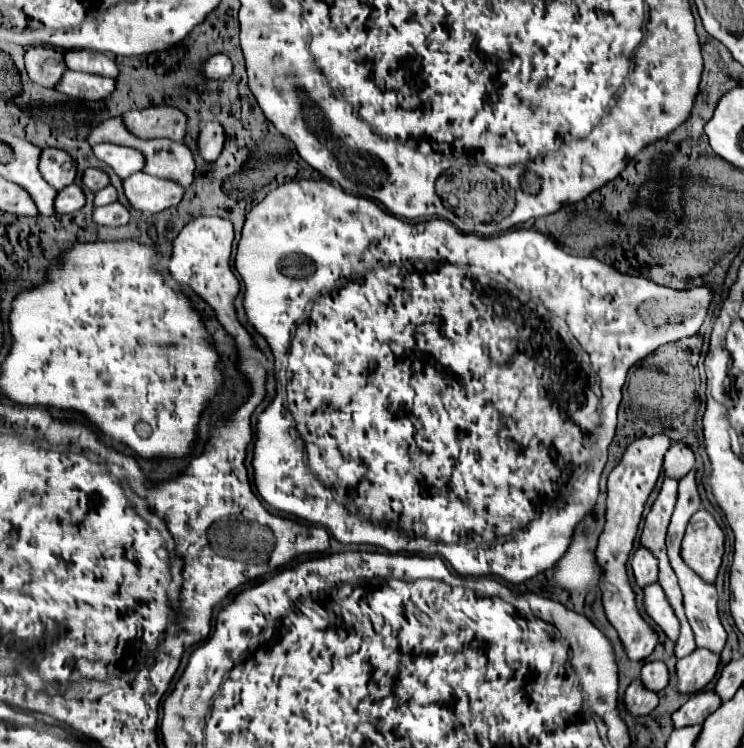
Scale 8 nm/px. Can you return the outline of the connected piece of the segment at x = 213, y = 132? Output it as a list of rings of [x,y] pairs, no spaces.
[[[210,121],[198,137],[198,153],[206,163],[212,163],[220,157],[224,145],[224,129],[218,121]]]

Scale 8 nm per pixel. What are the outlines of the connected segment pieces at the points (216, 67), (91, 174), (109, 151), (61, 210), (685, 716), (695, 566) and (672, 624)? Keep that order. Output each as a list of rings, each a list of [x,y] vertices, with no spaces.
[[[216,53],[202,63],[200,71],[206,79],[228,79],[232,75],[232,61],[226,55]]]
[[[86,169],[86,171],[82,173],[82,185],[84,185],[86,189],[94,191],[94,193],[100,191],[100,189],[104,189],[108,183],[110,183],[110,181],[108,181],[108,175],[102,173],[102,171],[98,171],[98,169]]]
[[[100,143],[92,147],[96,159],[106,163],[122,181],[128,179],[132,173],[142,171],[144,167],[144,155],[130,147],[120,147],[112,143]]]
[[[68,185],[56,195],[56,215],[80,211],[84,205],[84,191],[78,185]]]
[[[700,691],[700,693],[692,695],[692,697],[672,715],[674,729],[704,723],[704,719],[706,719],[712,711],[716,711],[720,705],[722,705],[722,701],[714,695],[714,691]]]
[[[706,509],[696,511],[686,527],[680,545],[680,557],[706,583],[714,583],[722,563],[722,553],[724,553],[722,529]]]
[[[658,583],[644,587],[644,611],[646,615],[664,631],[664,635],[672,641],[678,639],[680,623],[666,601],[666,595]]]

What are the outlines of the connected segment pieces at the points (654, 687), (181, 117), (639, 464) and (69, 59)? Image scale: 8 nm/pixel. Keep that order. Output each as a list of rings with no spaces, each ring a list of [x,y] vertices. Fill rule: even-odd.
[[[662,661],[646,663],[640,671],[640,681],[650,691],[662,691],[668,685],[668,667]]]
[[[148,107],[142,111],[126,111],[124,125],[140,139],[172,139],[182,141],[186,135],[186,115],[174,107]]]
[[[652,435],[652,437],[640,437],[628,449],[624,451],[622,461],[612,469],[608,477],[608,499],[606,499],[606,525],[604,531],[598,537],[598,547],[596,547],[596,559],[602,569],[602,605],[604,613],[610,621],[610,625],[618,631],[618,637],[624,645],[624,651],[630,661],[640,661],[646,659],[652,649],[656,647],[656,633],[652,627],[642,619],[640,611],[636,609],[634,603],[634,591],[628,583],[626,575],[626,561],[632,551],[634,537],[638,533],[638,523],[642,519],[644,503],[648,495],[652,493],[660,469],[662,469],[662,459],[666,449],[670,447],[670,439],[666,435]]]
[[[76,49],[76,51],[64,51],[64,63],[72,71],[82,71],[82,73],[94,73],[94,75],[104,75],[104,77],[116,77],[118,69],[116,63],[96,51],[88,49]]]

